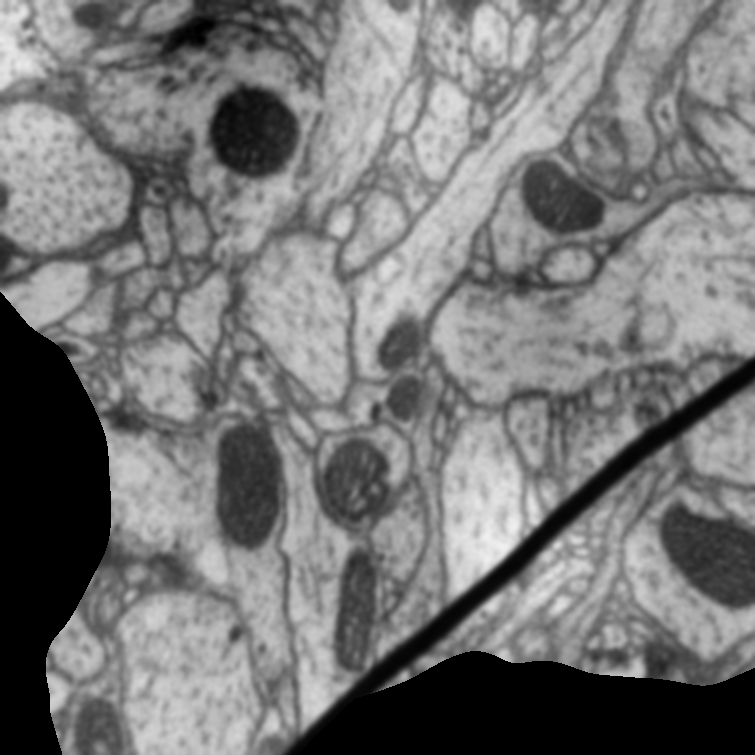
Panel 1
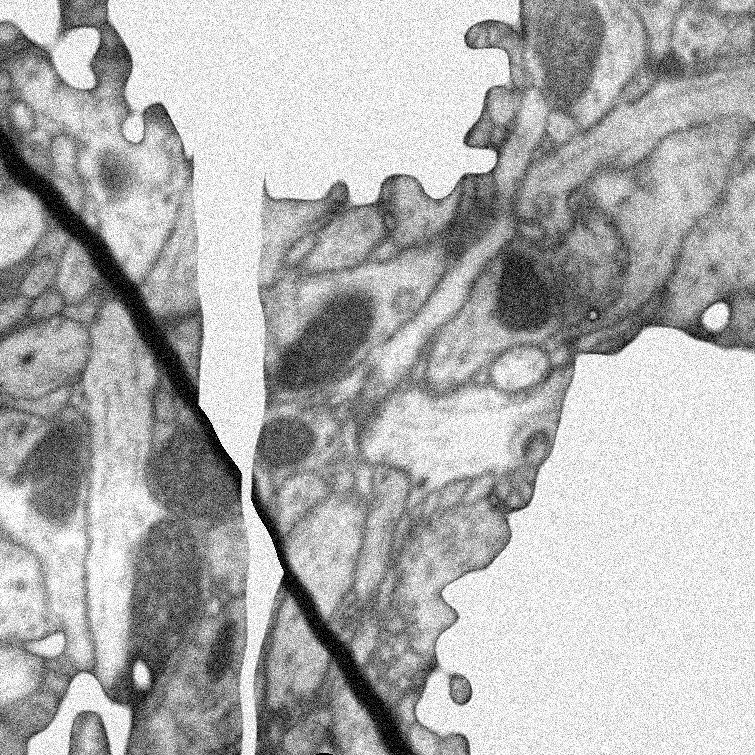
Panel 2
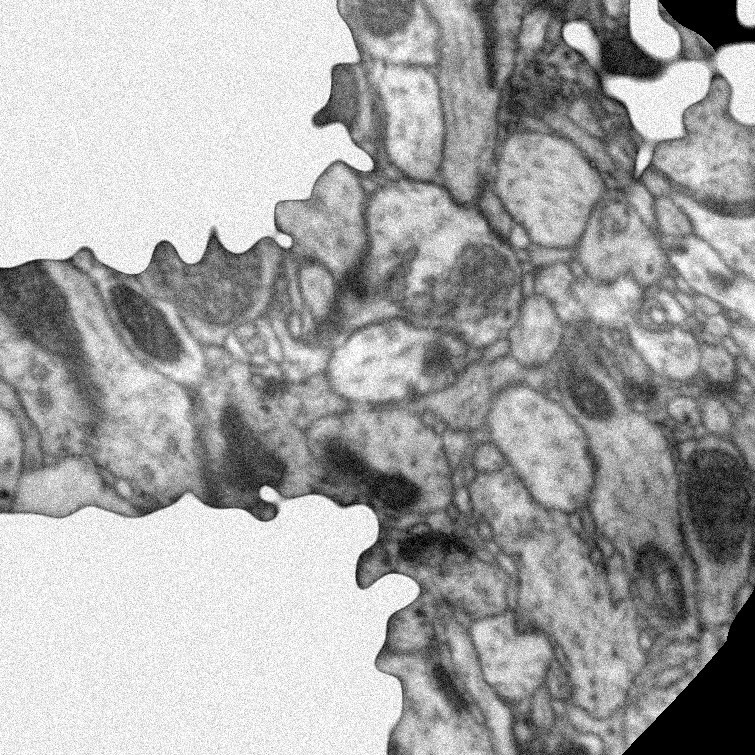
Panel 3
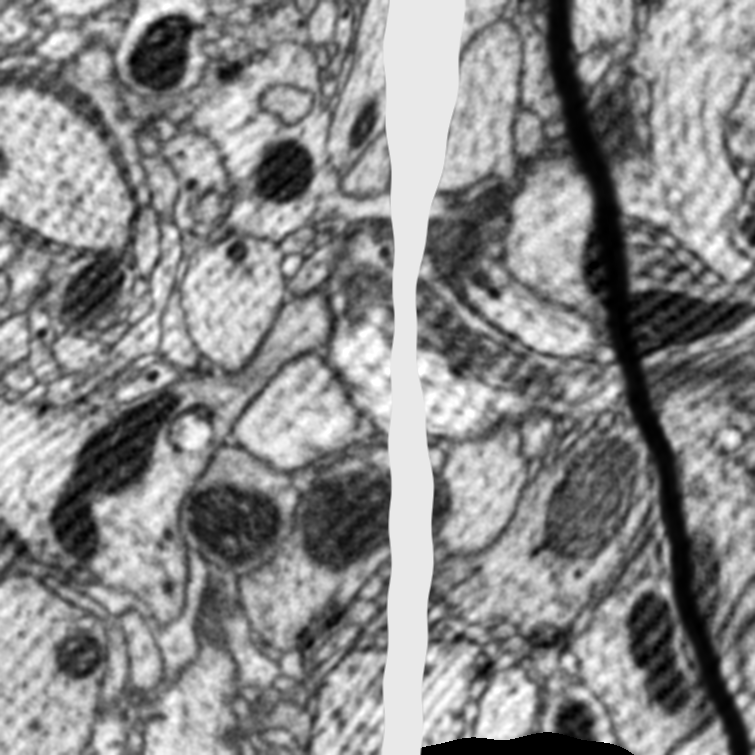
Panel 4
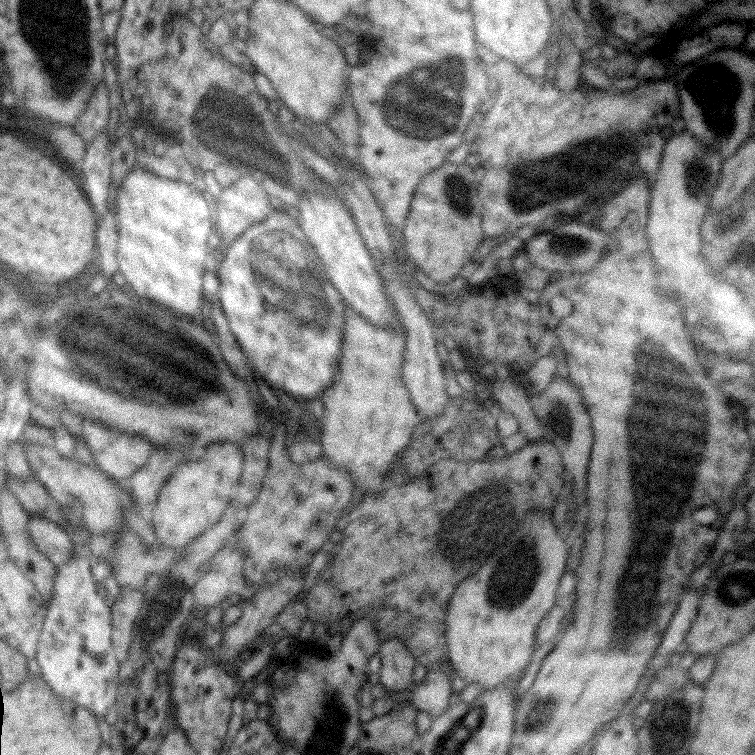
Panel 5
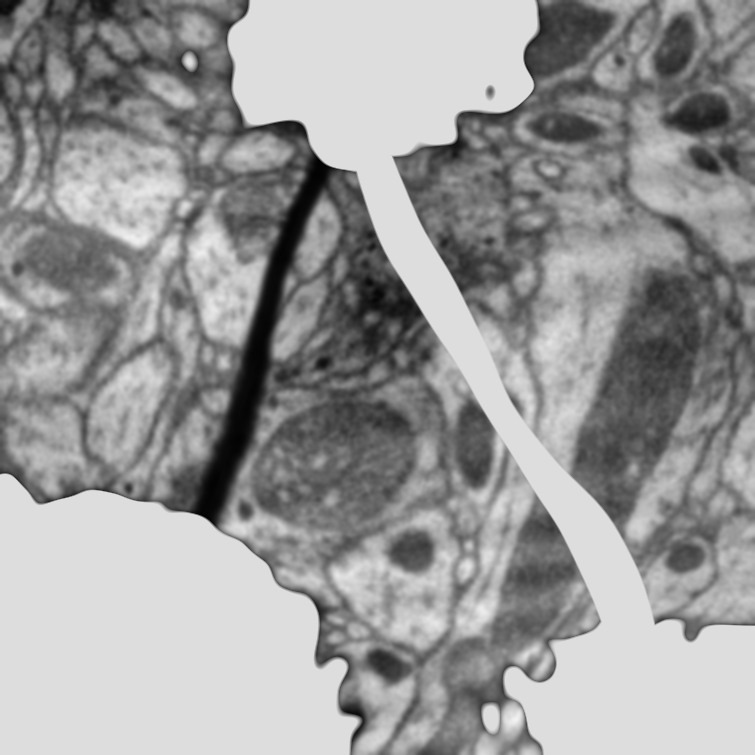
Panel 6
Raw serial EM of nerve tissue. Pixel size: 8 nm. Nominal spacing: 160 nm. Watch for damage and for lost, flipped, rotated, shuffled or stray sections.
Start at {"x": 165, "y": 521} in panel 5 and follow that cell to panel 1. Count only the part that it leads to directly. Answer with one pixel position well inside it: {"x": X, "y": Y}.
{"x": 394, "y": 298}

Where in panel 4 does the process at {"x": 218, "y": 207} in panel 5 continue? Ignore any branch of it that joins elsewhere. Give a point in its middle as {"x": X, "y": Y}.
{"x": 372, "y": 170}

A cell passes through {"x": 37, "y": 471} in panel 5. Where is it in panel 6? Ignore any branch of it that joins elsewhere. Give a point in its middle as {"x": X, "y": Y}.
{"x": 50, "y": 450}

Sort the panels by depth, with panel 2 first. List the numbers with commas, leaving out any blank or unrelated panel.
2, 1, 4, 3, 6, 5

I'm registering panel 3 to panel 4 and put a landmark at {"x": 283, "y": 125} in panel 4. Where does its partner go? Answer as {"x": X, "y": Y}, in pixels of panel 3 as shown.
{"x": 629, "y": 313}

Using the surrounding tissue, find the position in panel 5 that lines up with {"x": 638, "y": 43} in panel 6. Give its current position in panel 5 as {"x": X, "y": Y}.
{"x": 678, "y": 144}

